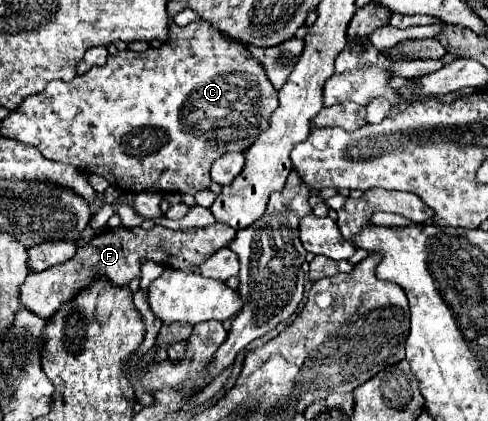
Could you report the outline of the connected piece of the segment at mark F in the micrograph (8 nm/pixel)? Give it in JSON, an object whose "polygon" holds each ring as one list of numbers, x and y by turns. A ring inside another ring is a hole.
{"polygon":[[211,224,207,228,187,228,187,230,169,230,165,226,155,226,151,230,143,228,109,228,103,234,95,236,91,242,81,246,75,258,47,268,43,272,33,272,21,286,19,300,25,308,39,314,41,318,51,318,59,306,71,302,75,294,89,288,95,280,107,278,113,286,127,286,131,280,141,276,141,266,145,262,155,262,163,268,175,268,181,272,197,270,215,250,227,248,235,240,237,230,227,224]]}

